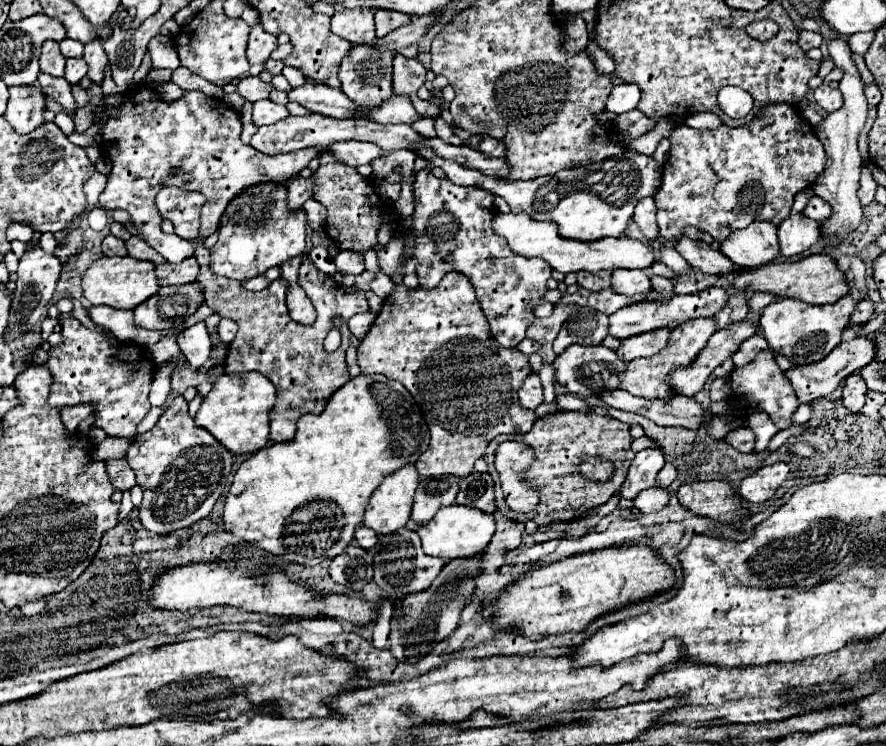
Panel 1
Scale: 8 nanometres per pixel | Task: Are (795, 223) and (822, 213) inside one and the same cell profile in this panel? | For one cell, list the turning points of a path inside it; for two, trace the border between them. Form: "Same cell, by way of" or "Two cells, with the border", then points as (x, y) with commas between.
Two cells, with the border (805, 216), (811, 218), (812, 220), (816, 220), (816, 222), (820, 223), (821, 225)

